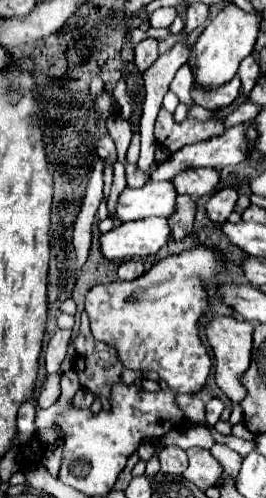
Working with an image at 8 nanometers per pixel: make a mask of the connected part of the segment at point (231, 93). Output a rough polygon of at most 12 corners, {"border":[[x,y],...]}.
{"border":[[235,75],[225,87],[203,91],[191,89],[197,105],[221,109],[233,103],[241,81]]}

